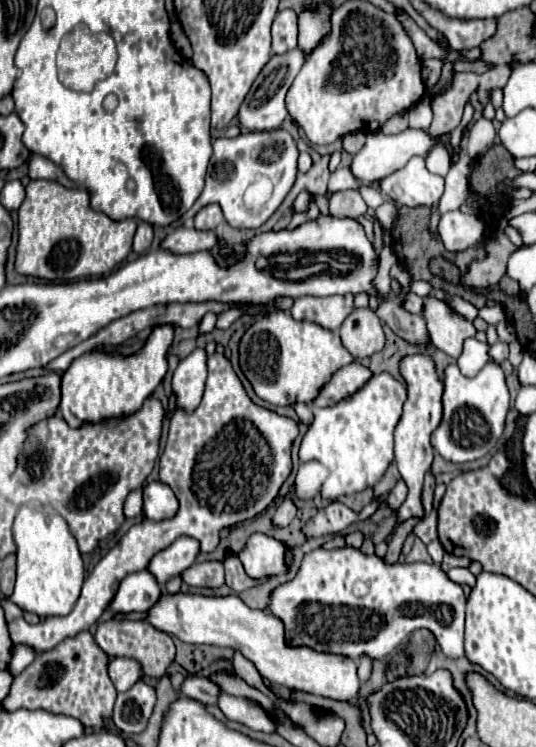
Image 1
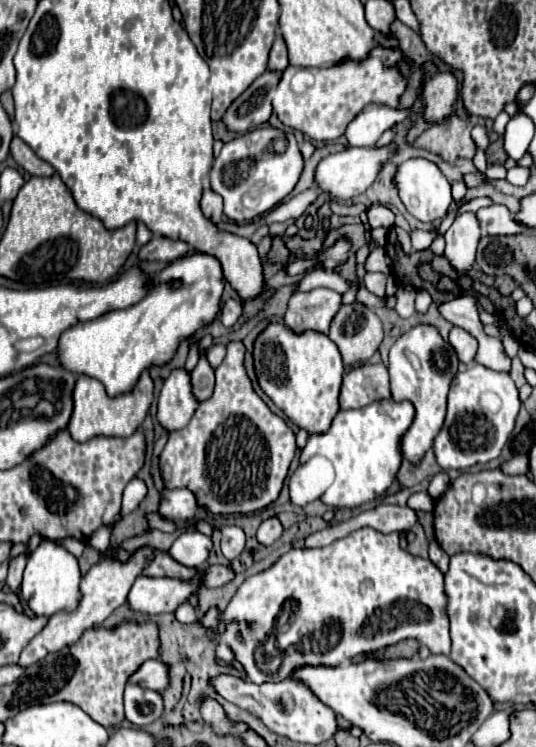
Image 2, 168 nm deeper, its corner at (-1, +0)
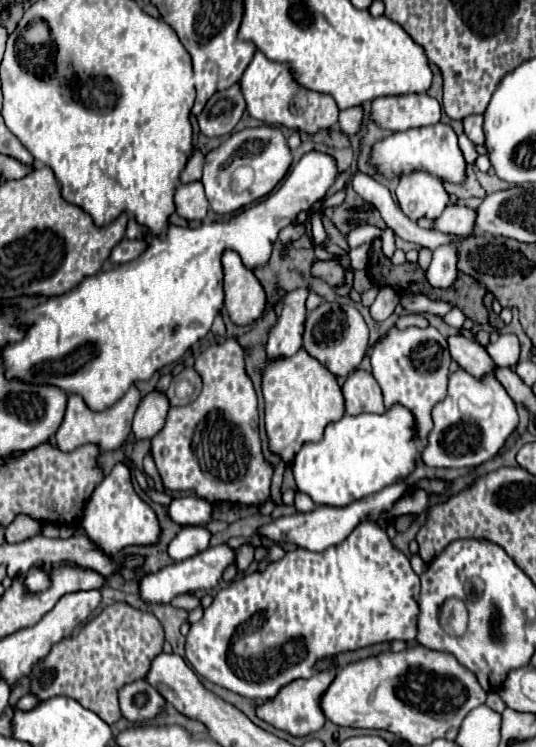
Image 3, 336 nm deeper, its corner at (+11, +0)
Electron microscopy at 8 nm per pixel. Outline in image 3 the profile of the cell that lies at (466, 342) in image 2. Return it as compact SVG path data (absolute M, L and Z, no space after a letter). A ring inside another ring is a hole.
M454 334L454 336L448 336L448 346L450 346L452 360L458 362L460 368L464 368L468 374L480 378L482 374L494 370L492 358L486 354L486 350L480 344L460 334Z

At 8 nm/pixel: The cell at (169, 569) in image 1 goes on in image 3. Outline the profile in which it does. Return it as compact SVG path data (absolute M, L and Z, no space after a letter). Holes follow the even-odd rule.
M184 526L168 544L168 554L174 562L192 558L208 548L210 532L202 526Z

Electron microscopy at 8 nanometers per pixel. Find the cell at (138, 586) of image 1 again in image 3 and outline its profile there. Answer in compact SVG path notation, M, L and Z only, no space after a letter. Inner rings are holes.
M226 544L208 548L188 560L164 566L154 574L146 574L138 584L138 596L140 596L140 600L144 600L148 604L170 604L180 594L188 594L188 592L196 592L196 590L210 590L220 582L224 568L232 562L234 562L234 552Z

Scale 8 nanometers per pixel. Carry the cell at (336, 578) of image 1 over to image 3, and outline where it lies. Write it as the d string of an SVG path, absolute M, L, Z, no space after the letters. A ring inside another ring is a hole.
M370 520L360 522L344 542L324 552L310 552L306 548L290 550L282 560L268 562L264 570L246 574L222 588L204 610L202 620L190 626L186 636L186 660L196 674L208 678L212 684L252 700L268 700L274 698L284 684L296 678L310 678L316 662L322 658L378 642L416 642L416 618L420 614L418 596L420 578L412 570L410 560L392 546L378 524ZM260 614L264 614L264 622L256 636L262 640L262 650L252 654L252 630L242 632L242 628Z

